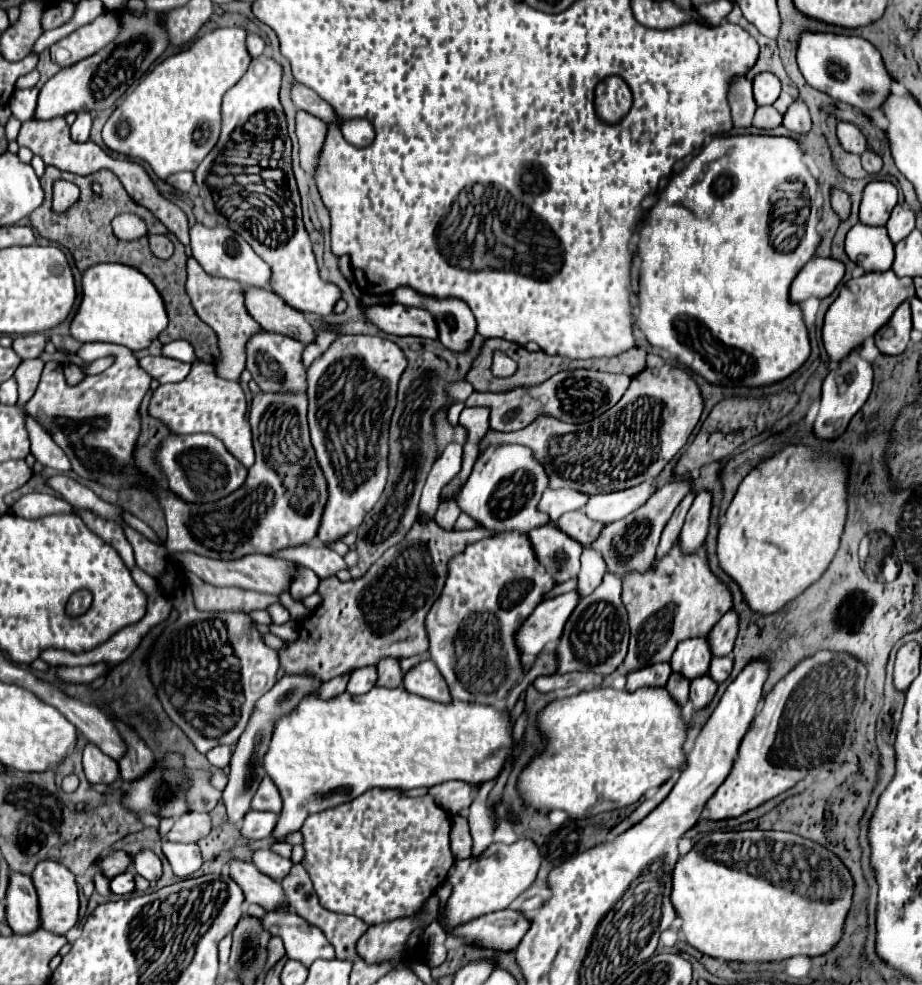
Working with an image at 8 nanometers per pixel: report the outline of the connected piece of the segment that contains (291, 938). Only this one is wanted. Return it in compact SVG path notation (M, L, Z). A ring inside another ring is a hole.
M293 909L289 913L267 913L261 921L267 931L283 939L289 959L297 959L307 967L317 959L335 959L333 945L329 945L325 933L301 921Z

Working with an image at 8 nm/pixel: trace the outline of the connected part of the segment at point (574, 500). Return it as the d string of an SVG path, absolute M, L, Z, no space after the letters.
M547 489L539 501L539 511L541 513L547 513L551 521L555 521L557 517L561 517L563 513L567 511L573 511L573 509L581 509L581 505L585 505L587 501L587 495L583 493L577 493L577 491L571 491L571 489Z

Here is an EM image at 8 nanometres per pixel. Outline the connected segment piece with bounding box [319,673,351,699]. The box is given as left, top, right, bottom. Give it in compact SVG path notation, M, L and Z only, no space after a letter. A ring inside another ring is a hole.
M343 673L341 677L335 677L335 679L331 679L331 681L325 681L325 683L321 685L321 689L319 689L321 697L323 697L323 699L329 699L329 697L335 697L335 695L343 693L345 687L347 687L349 675L351 675L351 673Z

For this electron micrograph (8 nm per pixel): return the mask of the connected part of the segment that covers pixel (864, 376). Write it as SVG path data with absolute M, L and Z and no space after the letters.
M853 351L849 357L841 359L837 367L829 371L829 375L823 381L823 397L821 397L821 407L817 413L817 419L813 423L813 433L817 439L833 441L837 439L849 425L851 417L861 409L861 405L867 401L869 391L873 383L873 369L871 365Z

